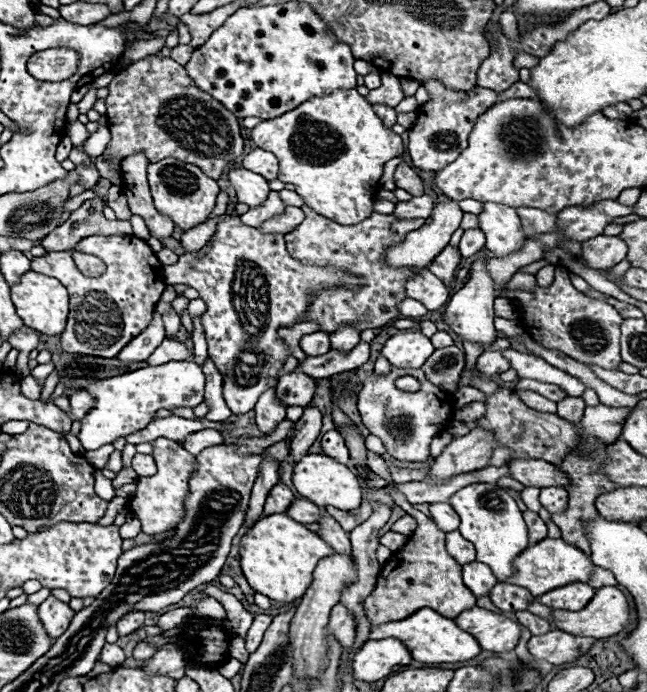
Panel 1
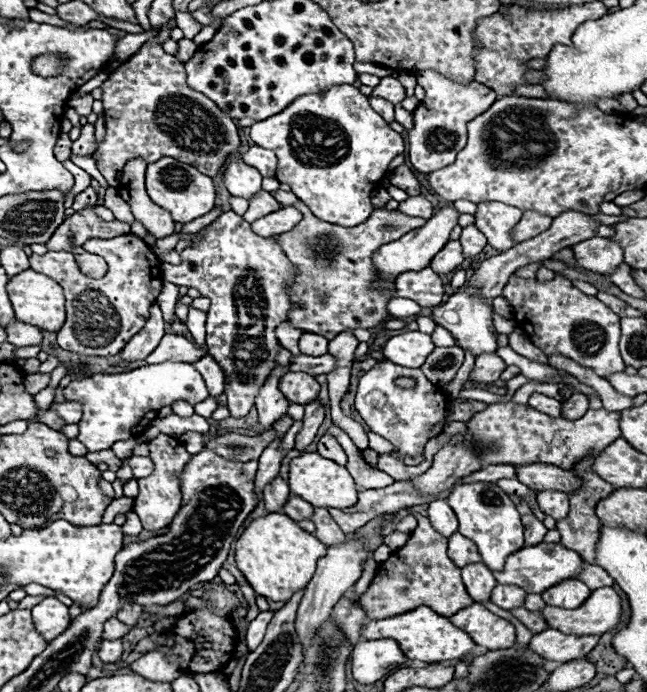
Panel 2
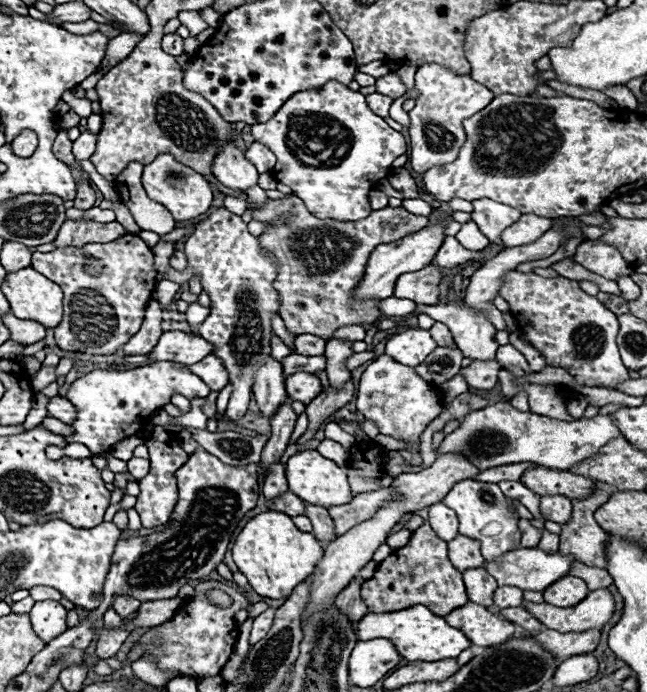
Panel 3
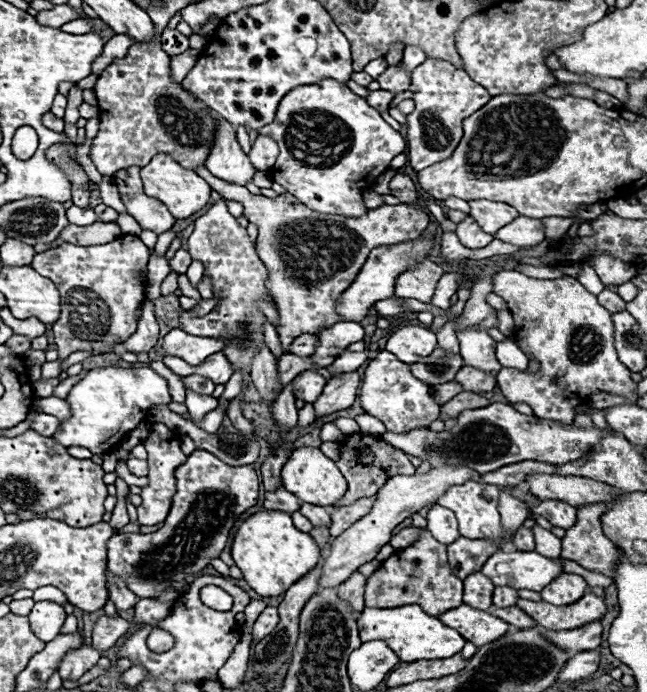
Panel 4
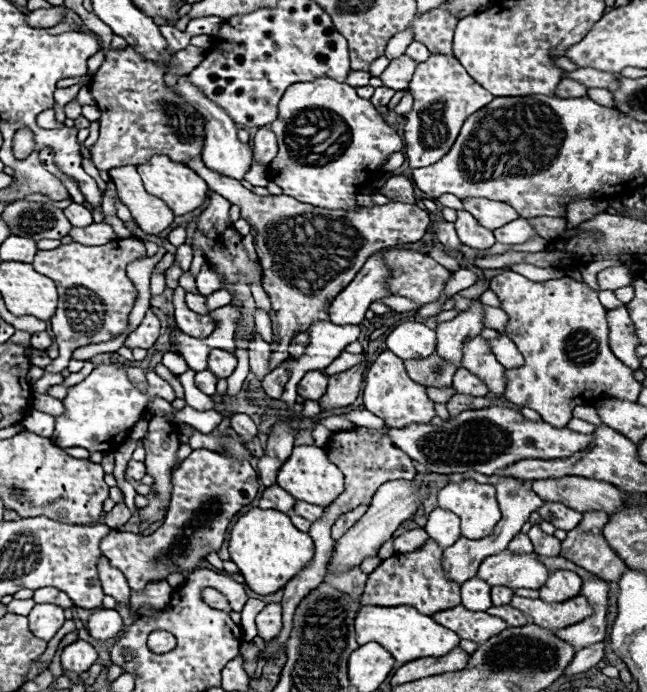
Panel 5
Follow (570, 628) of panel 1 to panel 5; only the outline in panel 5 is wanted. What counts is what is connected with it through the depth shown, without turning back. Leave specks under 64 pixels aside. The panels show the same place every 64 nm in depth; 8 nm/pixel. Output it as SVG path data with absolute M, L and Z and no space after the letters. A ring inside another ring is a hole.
M514 596L510 600L510 606L524 612L534 624L550 630L566 628L592 614L592 606L588 606L586 598L582 596L576 596L574 600L566 600L564 604L546 604L540 598L530 600L522 596Z

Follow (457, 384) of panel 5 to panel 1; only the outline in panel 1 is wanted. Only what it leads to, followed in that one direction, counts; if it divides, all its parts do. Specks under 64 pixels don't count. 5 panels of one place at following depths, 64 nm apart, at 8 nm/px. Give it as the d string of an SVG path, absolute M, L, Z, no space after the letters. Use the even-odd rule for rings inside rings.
M492 350L482 352L476 362L476 374L482 378L492 378L494 374L502 374L508 368L510 368L508 360L500 352L492 352Z

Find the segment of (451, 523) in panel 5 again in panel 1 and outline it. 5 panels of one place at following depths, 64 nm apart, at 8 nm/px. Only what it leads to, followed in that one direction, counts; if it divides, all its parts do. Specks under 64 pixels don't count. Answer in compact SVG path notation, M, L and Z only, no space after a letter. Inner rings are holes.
M436 502L436 504L430 504L430 516L432 520L436 522L436 526L442 530L442 532L454 532L458 530L458 514L454 512L454 508L450 508L448 502Z

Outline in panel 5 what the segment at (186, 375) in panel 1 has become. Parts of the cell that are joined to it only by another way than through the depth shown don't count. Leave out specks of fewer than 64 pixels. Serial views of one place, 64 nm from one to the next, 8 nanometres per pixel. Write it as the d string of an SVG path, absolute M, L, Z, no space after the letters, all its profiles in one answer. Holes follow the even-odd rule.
M98 366L94 368L82 382L74 384L68 388L68 396L62 400L64 402L64 414L56 416L56 430L54 430L54 442L60 448L70 448L70 446L82 446L90 452L114 452L130 434L130 428L140 420L142 412L146 410L150 398L159 397L168 402L172 402L174 388L155 371L145 374L147 389L145 392L136 390L130 380L126 378L124 368L116 366ZM202 370L200 374L196 374L196 386L198 386L204 394L212 396L212 394L216 392L216 378L214 378L214 374L212 374L210 370Z

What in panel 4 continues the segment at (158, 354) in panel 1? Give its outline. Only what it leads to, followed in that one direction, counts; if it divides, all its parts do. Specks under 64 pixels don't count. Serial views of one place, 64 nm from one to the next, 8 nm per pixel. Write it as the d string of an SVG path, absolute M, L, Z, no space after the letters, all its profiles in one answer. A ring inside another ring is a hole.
M176 328L164 336L164 356L172 354L186 360L190 366L200 366L206 356L220 352L226 344L226 338L194 338Z

